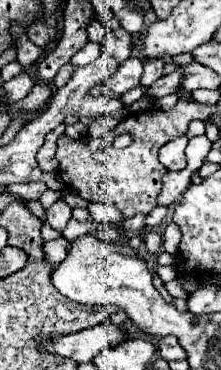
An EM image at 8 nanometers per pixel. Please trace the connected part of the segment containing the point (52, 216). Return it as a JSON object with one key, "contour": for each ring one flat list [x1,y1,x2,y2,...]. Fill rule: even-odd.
{"contour":[[57,201,47,209,47,223,59,233,63,233,69,219,71,219,71,207,65,201]]}

